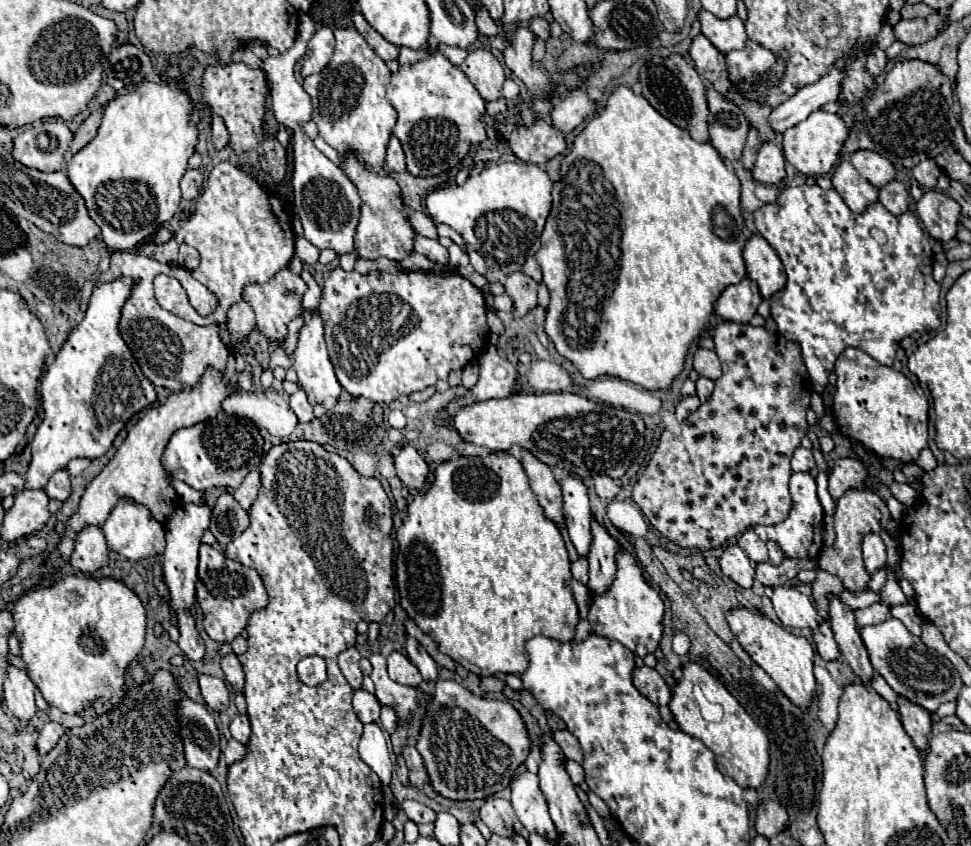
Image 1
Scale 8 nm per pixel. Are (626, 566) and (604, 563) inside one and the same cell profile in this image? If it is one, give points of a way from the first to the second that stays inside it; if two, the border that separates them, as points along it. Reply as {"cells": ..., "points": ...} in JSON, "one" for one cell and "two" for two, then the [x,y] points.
{"cells":"two","points":[[593,595],[600,595],[602,592],[605,592],[606,588],[609,588],[613,582],[614,572],[616,572],[614,556],[618,548],[620,548]]}

